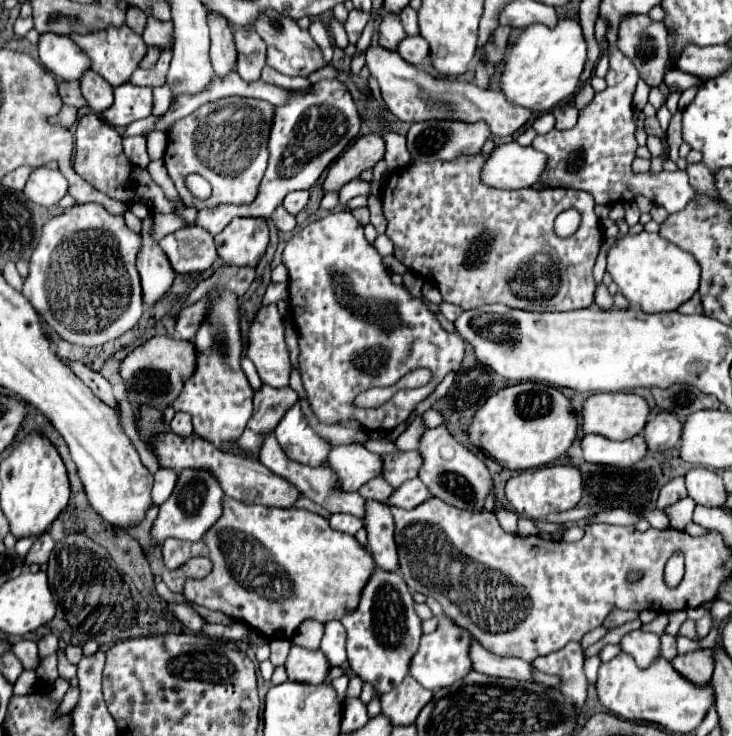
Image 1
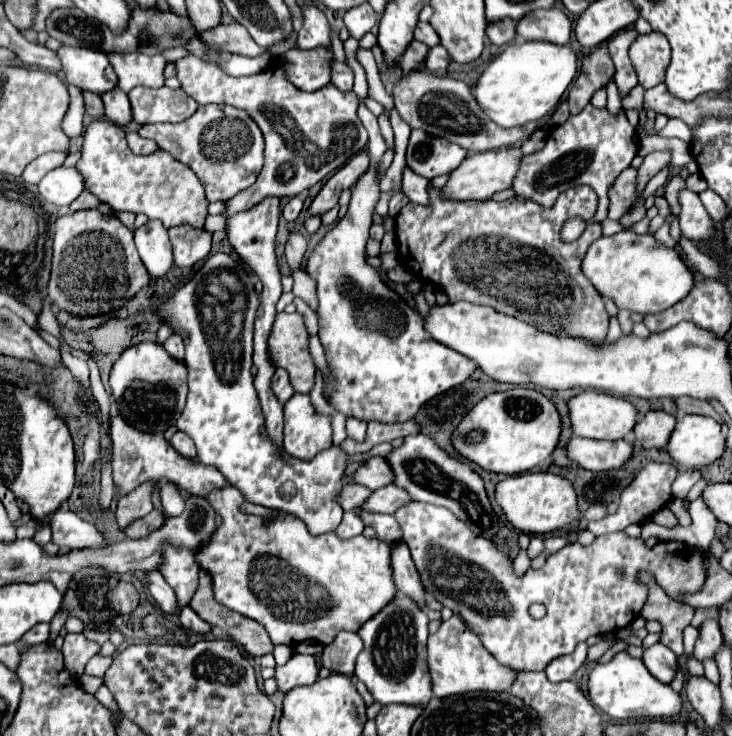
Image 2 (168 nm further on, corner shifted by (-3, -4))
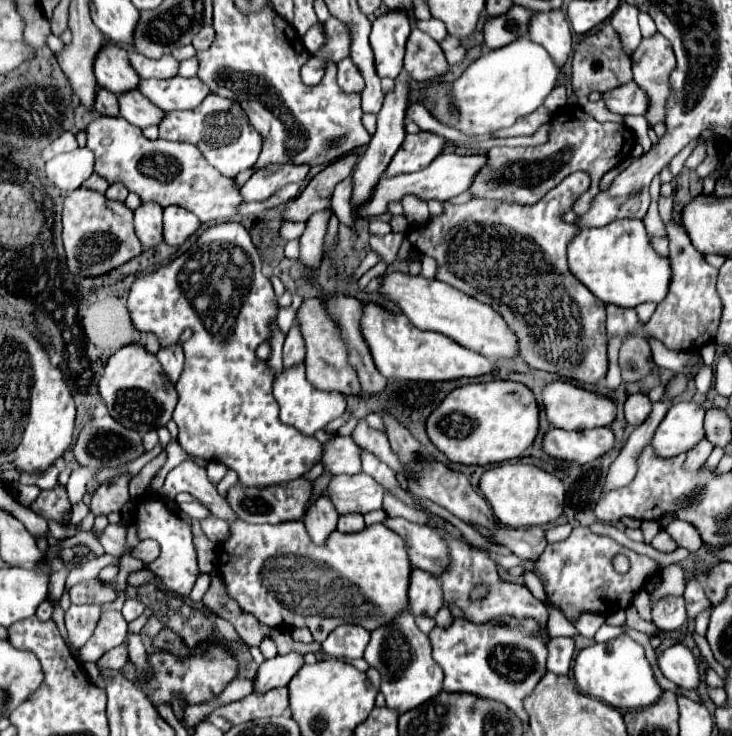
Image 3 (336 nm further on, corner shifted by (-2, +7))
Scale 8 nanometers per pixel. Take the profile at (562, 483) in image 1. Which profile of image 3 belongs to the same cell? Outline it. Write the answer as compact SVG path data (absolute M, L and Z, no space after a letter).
M504 463L482 473L478 489L484 499L490 503L492 513L498 523L504 527L530 527L530 525L548 525L562 515L564 503L564 485L554 475L520 463Z

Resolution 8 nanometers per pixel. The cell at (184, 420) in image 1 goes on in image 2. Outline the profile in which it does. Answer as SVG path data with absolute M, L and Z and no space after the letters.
M175 432L175 436L169 440L173 444L173 448L187 456L187 458L195 458L195 444L193 440L189 440L189 436L185 436L185 432Z

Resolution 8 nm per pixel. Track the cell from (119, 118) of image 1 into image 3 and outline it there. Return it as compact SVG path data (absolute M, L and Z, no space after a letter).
M172 77L172 79L142 79L140 93L164 111L194 109L204 101L210 89L198 77Z

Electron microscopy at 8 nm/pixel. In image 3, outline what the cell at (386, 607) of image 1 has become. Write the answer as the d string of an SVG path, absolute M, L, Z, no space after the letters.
M402 613L388 627L378 627L372 631L364 659L370 663L370 667L376 667L382 673L380 691L386 697L386 705L398 713L406 713L442 693L442 669L432 659L428 635L416 627L410 613Z

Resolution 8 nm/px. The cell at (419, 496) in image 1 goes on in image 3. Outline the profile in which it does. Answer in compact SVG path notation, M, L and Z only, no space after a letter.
M366 473L332 475L326 495L334 503L338 515L366 515L374 509L382 509L384 487Z

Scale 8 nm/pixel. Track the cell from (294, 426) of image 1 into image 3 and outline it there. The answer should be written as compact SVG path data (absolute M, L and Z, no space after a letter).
M304 363L294 365L292 369L286 369L286 367L282 369L280 377L276 377L276 381L274 381L274 397L280 405L280 421L296 427L304 435L312 435L314 431L322 429L326 423L340 417L346 409L346 399L342 393L320 391L310 385L310 381L306 379Z

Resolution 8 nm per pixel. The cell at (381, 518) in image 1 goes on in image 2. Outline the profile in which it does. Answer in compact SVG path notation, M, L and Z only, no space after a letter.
M401 540L401 544L391 544L391 568L393 568L393 580L399 592L413 598L419 606L425 608L423 602L423 586L419 580L419 572L411 560L407 544Z

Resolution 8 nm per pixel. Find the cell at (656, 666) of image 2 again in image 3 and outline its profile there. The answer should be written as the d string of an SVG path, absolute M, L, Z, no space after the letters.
M678 643L670 649L666 649L660 657L658 657L658 665L662 669L662 673L680 689L688 689L688 691L696 691L700 687L700 671L698 671L698 663L696 657L692 655L692 651Z

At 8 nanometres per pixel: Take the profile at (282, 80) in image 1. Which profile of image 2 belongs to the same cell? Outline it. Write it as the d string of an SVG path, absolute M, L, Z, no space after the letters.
M313 48L313 50L289 50L279 56L281 66L285 68L285 76L299 90L313 92L329 84L329 60L333 58L329 48Z

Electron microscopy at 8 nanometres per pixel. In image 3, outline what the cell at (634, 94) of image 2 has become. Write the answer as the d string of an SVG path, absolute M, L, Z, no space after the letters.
M610 23L602 25L596 33L584 35L572 59L572 87L580 99L588 99L590 91L610 91L632 81L632 57L620 49L620 39Z

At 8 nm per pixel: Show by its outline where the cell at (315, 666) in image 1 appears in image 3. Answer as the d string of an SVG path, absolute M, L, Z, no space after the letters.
M288 653L266 659L258 667L258 673L254 677L254 693L266 693L276 687L286 687L302 665L304 663L300 653Z

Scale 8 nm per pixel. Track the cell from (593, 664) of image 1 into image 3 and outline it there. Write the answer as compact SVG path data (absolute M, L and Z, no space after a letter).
M602 625L600 629L598 629L598 633L596 633L596 643L606 643L606 641L610 641L610 639L614 639L614 637L618 637L622 633L622 627L612 627L612 625Z

